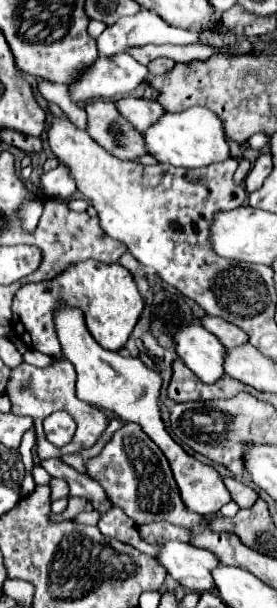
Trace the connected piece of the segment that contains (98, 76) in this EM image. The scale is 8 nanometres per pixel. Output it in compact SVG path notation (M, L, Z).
M127 53L117 57L99 57L93 69L87 69L85 77L69 87L69 93L75 103L87 103L93 99L121 99L145 83L147 75L147 67L137 63Z

